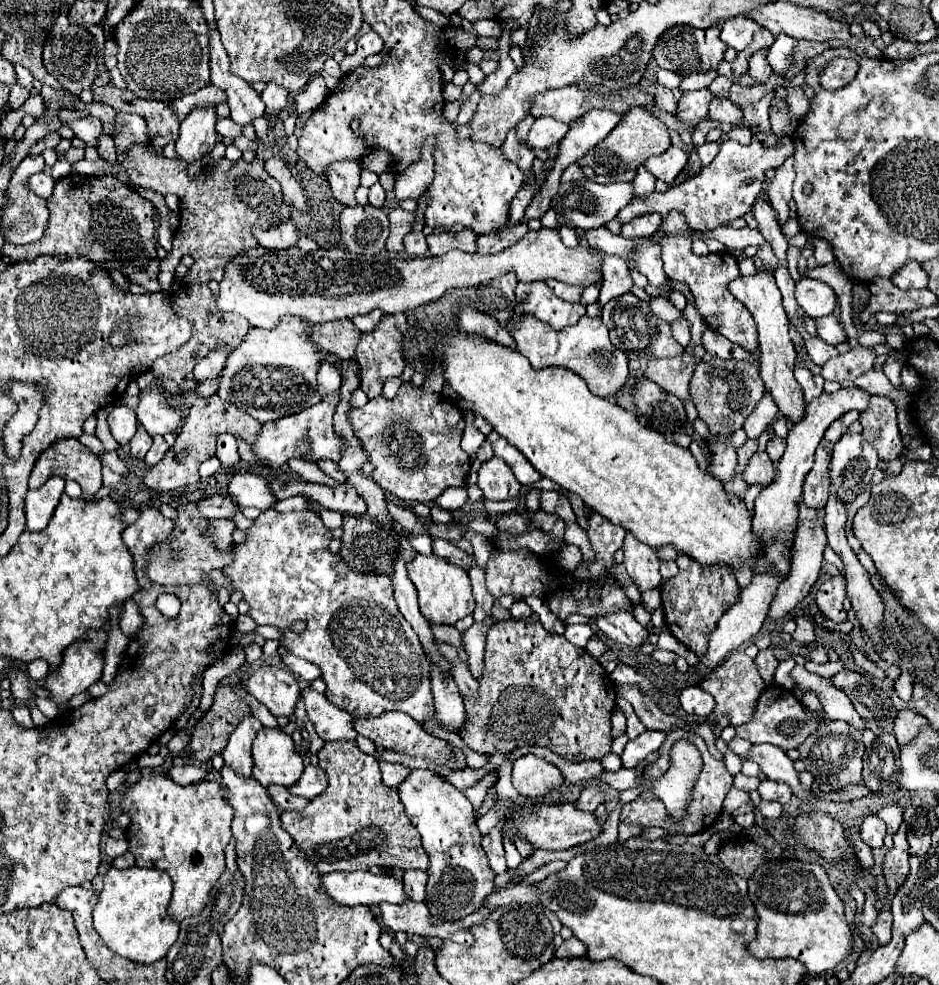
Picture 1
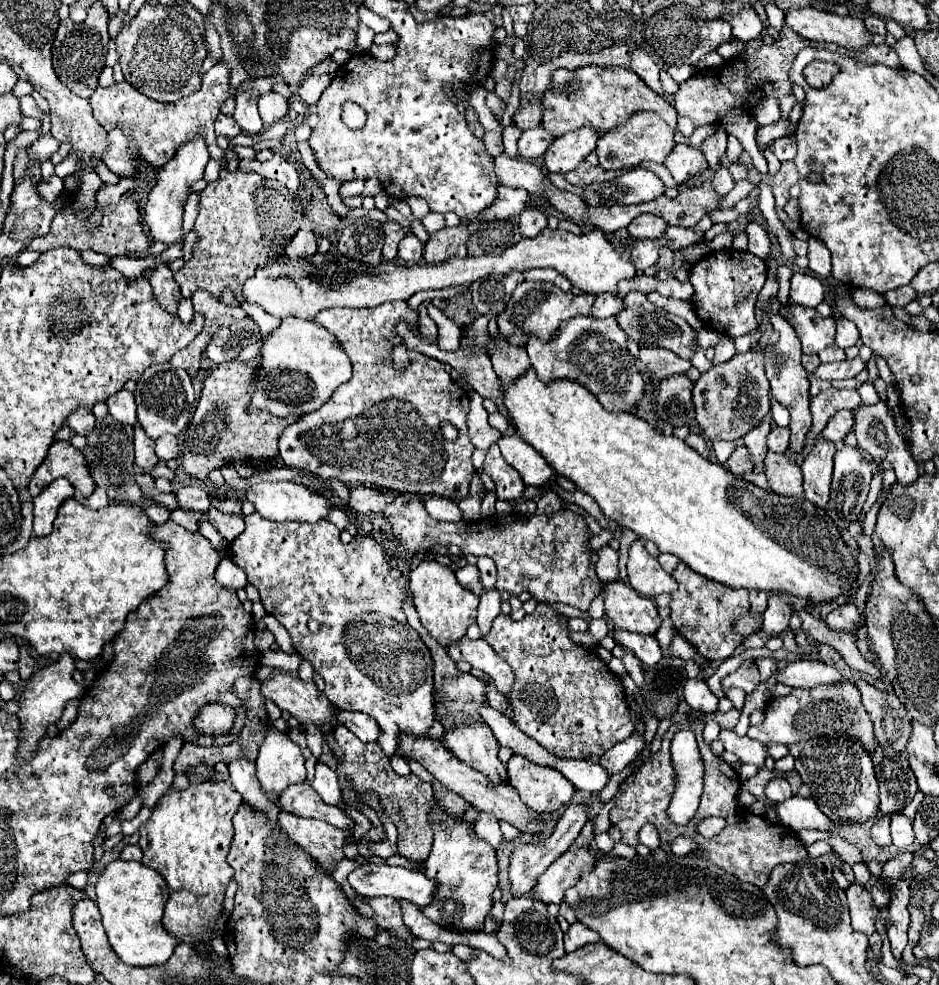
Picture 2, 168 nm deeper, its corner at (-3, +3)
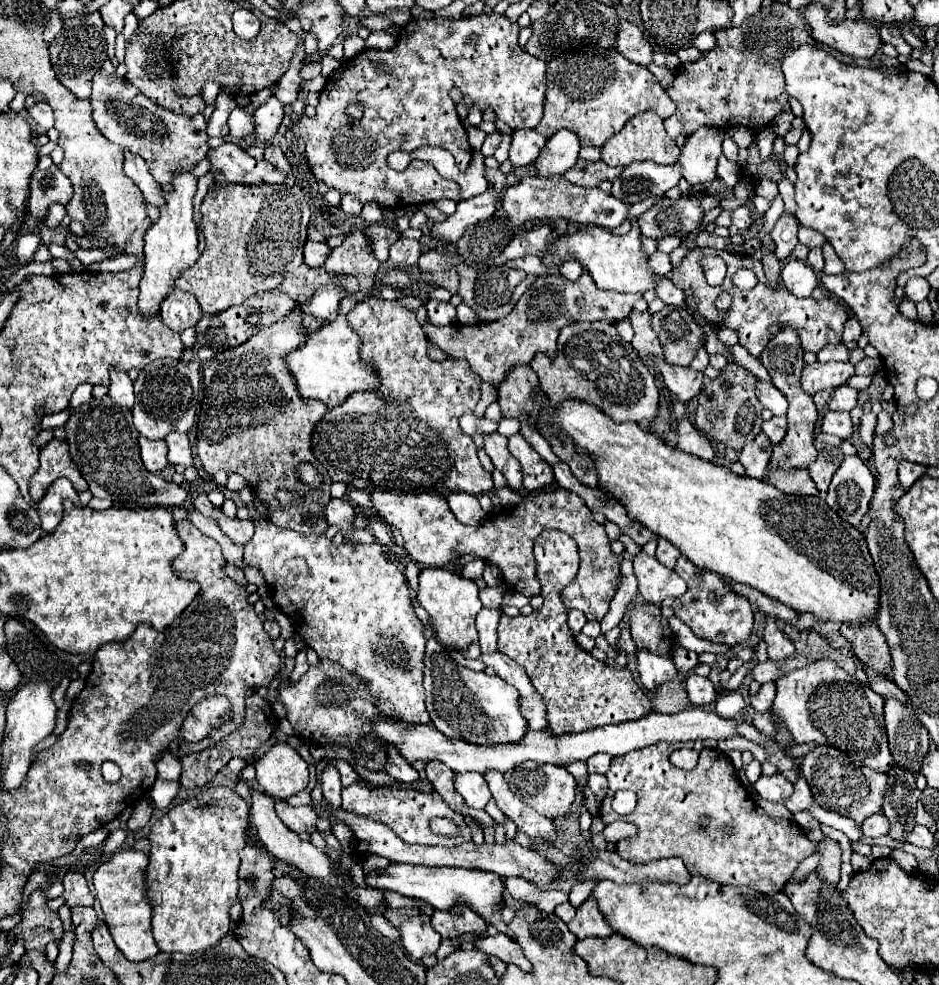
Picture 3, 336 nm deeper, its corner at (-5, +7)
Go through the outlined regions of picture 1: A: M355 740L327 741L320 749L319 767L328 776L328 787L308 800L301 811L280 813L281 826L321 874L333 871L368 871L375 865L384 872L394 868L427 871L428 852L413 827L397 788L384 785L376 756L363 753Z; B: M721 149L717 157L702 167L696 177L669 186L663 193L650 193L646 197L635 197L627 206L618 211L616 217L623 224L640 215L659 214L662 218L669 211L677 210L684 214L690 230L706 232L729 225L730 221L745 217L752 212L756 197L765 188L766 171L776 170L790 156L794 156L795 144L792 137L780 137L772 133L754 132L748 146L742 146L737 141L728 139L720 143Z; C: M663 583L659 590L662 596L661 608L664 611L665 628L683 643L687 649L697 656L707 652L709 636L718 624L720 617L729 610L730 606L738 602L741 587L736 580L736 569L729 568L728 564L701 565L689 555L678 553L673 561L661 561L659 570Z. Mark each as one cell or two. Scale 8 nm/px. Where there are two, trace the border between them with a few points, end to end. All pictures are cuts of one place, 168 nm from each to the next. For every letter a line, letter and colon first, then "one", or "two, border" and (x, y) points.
A: one
B: one
C: two, border (675, 560), (677, 573), (663, 582)

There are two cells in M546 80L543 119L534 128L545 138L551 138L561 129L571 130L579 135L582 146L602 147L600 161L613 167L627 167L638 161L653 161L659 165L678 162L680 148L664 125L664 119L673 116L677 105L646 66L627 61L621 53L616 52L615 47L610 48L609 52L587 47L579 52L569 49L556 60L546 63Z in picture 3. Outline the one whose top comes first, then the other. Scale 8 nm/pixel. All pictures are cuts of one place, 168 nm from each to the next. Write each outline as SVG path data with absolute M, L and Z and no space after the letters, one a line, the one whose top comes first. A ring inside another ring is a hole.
M587 47L579 52L572 52L571 49L566 50L556 60L546 63L546 80L543 119L534 129L547 139L554 136L559 130L567 129L579 135L582 146L602 147L636 114L650 110L666 119L673 116L677 108L675 102L667 95L667 91L661 87L661 84L657 82L655 76L646 66L627 61L621 53L616 52L615 47L610 48L609 52L601 52L597 48Z
M647 110L633 116L632 120L628 120L622 130L605 142L602 152L600 161L613 167L627 167L632 162L638 161L672 165L678 162L680 148L676 144L676 140L666 132L664 119L657 113Z

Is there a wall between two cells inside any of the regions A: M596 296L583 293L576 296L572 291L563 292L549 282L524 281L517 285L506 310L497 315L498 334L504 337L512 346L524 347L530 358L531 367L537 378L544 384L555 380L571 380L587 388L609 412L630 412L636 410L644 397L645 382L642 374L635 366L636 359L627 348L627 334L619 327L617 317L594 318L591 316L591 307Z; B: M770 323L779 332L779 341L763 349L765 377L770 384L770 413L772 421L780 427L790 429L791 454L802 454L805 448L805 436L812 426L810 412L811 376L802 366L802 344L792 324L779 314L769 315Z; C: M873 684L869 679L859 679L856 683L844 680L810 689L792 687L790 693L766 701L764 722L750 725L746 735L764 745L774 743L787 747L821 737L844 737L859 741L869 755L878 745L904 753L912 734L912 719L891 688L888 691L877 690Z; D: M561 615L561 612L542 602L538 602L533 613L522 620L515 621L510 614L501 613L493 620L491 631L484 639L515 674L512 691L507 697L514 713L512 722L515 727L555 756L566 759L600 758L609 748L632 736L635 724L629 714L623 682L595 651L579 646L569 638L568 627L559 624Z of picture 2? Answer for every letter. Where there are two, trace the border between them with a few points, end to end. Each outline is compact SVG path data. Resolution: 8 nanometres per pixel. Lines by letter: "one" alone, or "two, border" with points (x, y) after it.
A: two, border (590, 316), (565, 319), (554, 336), (546, 341), (532, 336), (524, 347)
B: two, border (771, 397), (779, 401), (787, 409), (789, 413), (788, 426)
C: two, border (856, 683), (855, 687), (858, 690), (862, 706), (870, 719), (878, 744)
D: one

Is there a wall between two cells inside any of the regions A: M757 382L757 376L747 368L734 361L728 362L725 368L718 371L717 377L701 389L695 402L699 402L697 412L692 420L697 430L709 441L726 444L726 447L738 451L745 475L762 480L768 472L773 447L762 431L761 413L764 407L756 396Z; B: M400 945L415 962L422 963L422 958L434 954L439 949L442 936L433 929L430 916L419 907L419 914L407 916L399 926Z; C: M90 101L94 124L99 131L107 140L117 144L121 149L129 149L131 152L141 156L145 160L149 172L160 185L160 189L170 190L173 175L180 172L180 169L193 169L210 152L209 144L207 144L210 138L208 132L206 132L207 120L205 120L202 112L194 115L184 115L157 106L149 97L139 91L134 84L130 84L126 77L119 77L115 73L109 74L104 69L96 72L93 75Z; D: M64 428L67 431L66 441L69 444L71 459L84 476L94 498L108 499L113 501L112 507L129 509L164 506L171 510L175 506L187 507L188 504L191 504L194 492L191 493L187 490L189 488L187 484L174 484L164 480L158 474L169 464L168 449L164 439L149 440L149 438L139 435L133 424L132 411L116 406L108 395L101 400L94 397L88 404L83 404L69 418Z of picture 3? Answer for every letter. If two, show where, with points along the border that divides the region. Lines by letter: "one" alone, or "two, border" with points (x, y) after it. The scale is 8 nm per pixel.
A: two, border (762, 431), (750, 440), (738, 451)
B: one
C: one
D: two, border (140, 435), (137, 438), (137, 442), (142, 464), (157, 474)

